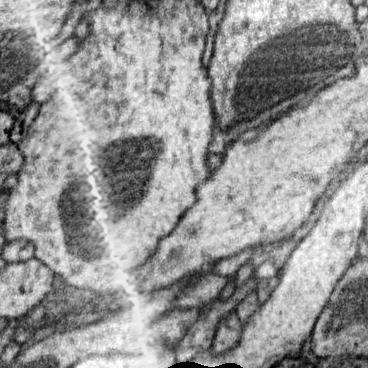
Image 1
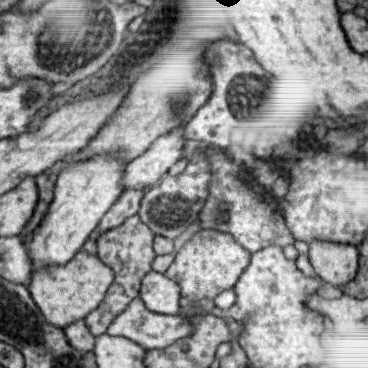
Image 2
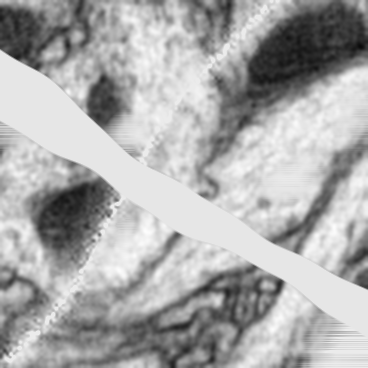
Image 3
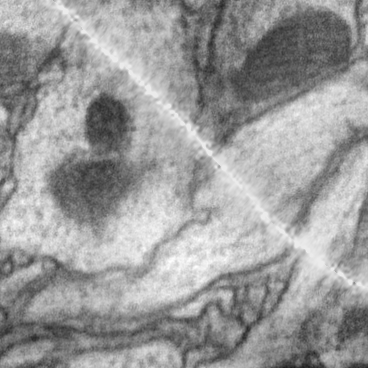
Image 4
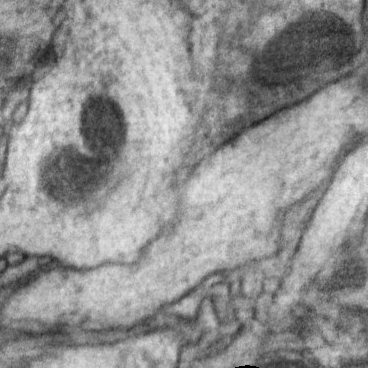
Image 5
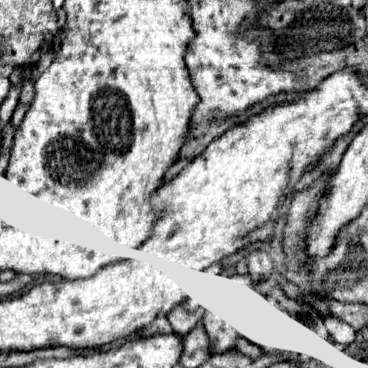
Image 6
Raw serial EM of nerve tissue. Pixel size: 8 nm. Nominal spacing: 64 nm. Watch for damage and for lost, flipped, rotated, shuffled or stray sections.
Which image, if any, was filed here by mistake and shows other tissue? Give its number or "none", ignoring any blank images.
2

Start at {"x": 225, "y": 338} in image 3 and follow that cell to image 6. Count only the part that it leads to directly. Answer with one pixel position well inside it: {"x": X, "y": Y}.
{"x": 196, "y": 348}

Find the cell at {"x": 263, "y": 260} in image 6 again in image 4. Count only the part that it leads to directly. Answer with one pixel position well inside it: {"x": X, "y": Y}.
{"x": 256, "y": 293}

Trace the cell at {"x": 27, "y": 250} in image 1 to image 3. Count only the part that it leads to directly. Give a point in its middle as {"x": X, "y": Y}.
{"x": 0, "y": 277}

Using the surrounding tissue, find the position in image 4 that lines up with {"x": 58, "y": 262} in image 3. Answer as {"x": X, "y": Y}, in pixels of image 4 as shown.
{"x": 79, "y": 236}

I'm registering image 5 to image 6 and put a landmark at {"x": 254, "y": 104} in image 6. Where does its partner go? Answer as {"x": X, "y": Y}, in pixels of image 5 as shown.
{"x": 245, "y": 121}

